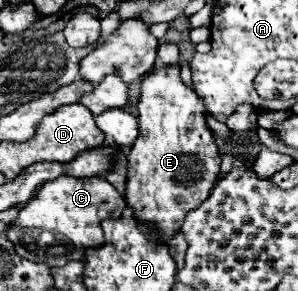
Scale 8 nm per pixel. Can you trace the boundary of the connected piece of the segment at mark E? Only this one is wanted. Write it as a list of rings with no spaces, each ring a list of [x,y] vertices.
[[[179,66],[155,68],[141,82],[139,138],[127,154],[129,176],[125,200],[141,222],[155,222],[161,240],[177,232],[189,210],[195,210],[219,180],[221,156],[207,126],[203,98],[181,80]]]

